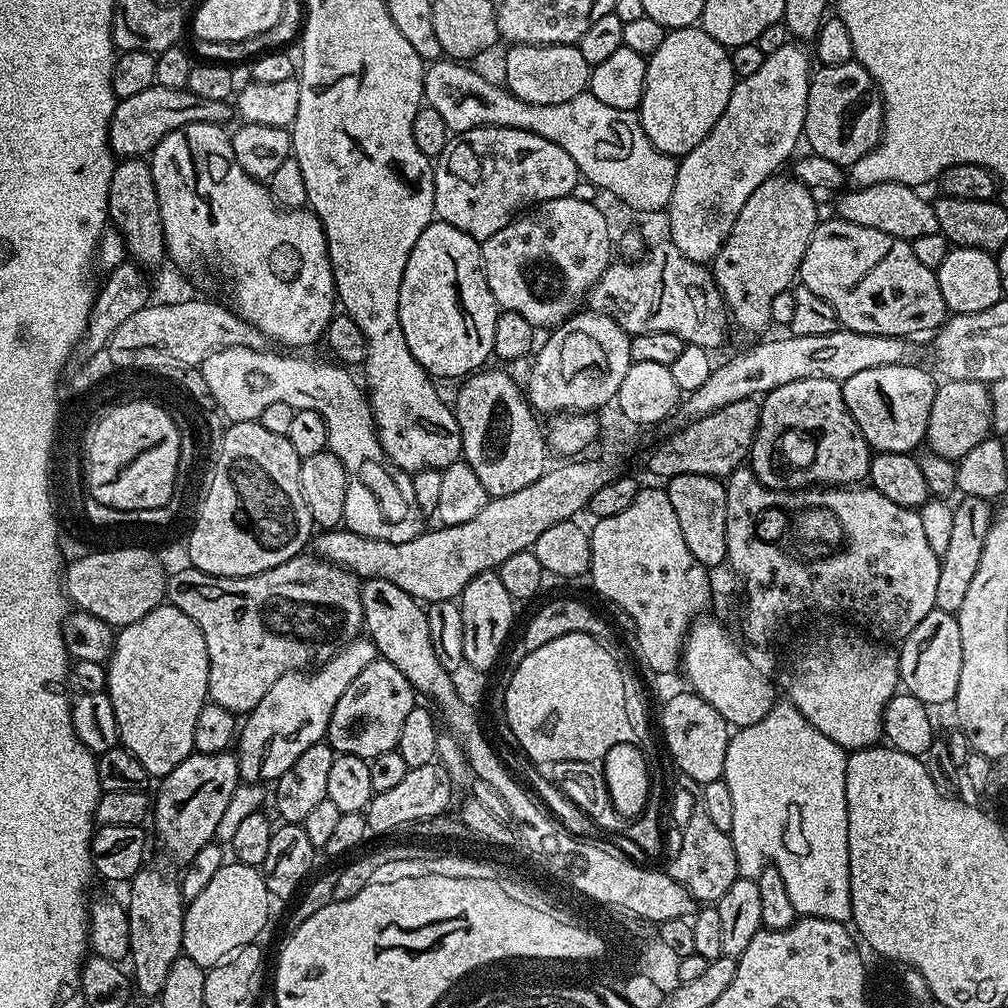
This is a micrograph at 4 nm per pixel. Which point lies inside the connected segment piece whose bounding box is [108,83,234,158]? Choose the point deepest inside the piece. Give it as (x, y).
(138, 123)

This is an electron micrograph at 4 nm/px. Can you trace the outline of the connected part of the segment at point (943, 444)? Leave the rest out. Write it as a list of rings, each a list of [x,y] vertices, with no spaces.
[[[944,380],[934,394],[934,406],[930,406],[930,422],[926,444],[931,451],[947,460],[957,462],[970,454],[978,442],[989,439],[992,432],[992,393],[982,382]]]

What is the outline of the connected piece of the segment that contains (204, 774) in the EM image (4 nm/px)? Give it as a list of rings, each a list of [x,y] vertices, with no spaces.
[[[193,751],[168,776],[159,781],[160,793],[154,796],[154,820],[156,816],[156,836],[160,844],[176,860],[187,862],[202,850],[202,846],[216,840],[216,831],[222,822],[222,814],[226,814],[226,806],[230,806],[230,797],[234,795],[236,785],[241,783],[240,771],[235,755],[231,751],[202,754]]]

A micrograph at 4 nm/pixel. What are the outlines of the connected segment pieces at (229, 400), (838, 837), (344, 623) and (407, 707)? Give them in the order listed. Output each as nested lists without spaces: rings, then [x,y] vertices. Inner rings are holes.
[[[227,348],[210,354],[199,365],[202,378],[206,378],[206,386],[210,386],[210,394],[217,409],[221,413],[224,411],[229,416],[227,419],[232,422],[259,420],[262,410],[266,410],[270,402],[286,402],[298,410],[305,408],[322,414],[328,427],[327,451],[334,453],[344,463],[348,475],[343,527],[349,532],[357,532],[366,538],[378,538],[382,542],[410,542],[420,535],[422,513],[416,506],[411,475],[391,464],[388,455],[382,450],[372,417],[372,405],[368,403],[365,389],[361,385],[359,388],[355,378],[348,373],[351,371],[336,362],[319,364],[316,360],[303,360],[300,354],[275,356],[268,351],[259,348]]]
[[[778,702],[762,722],[733,731],[728,742],[722,779],[730,786],[734,801],[734,826],[730,835],[740,876],[759,876],[766,862],[776,868],[778,874],[782,874],[782,882],[786,882],[794,910],[801,917],[817,916],[844,922],[852,914],[846,814],[847,761],[845,749],[830,742],[822,730],[814,730],[791,702]]]
[[[315,554],[295,556],[282,562],[282,566],[274,566],[262,574],[254,574],[253,576],[215,576],[191,566],[183,567],[178,569],[173,576],[171,573],[167,577],[166,600],[178,610],[182,610],[182,614],[190,617],[202,630],[202,638],[206,638],[206,646],[208,647],[208,700],[231,712],[237,714],[252,712],[254,706],[258,706],[258,702],[262,702],[266,690],[270,690],[270,686],[274,686],[274,682],[278,682],[278,678],[282,678],[282,674],[303,669],[305,666],[311,665],[308,664],[311,660],[316,660],[315,662],[330,660],[361,635],[364,626],[362,598],[360,597],[361,581],[353,576],[348,569],[339,568],[337,564],[332,564],[329,560],[322,560]]]
[[[377,658],[346,686],[346,694],[338,698],[326,743],[333,752],[345,756],[360,756],[364,760],[373,760],[378,754],[393,751],[398,742],[398,734],[410,715],[410,710],[417,707],[418,693],[412,683],[389,660]]]

